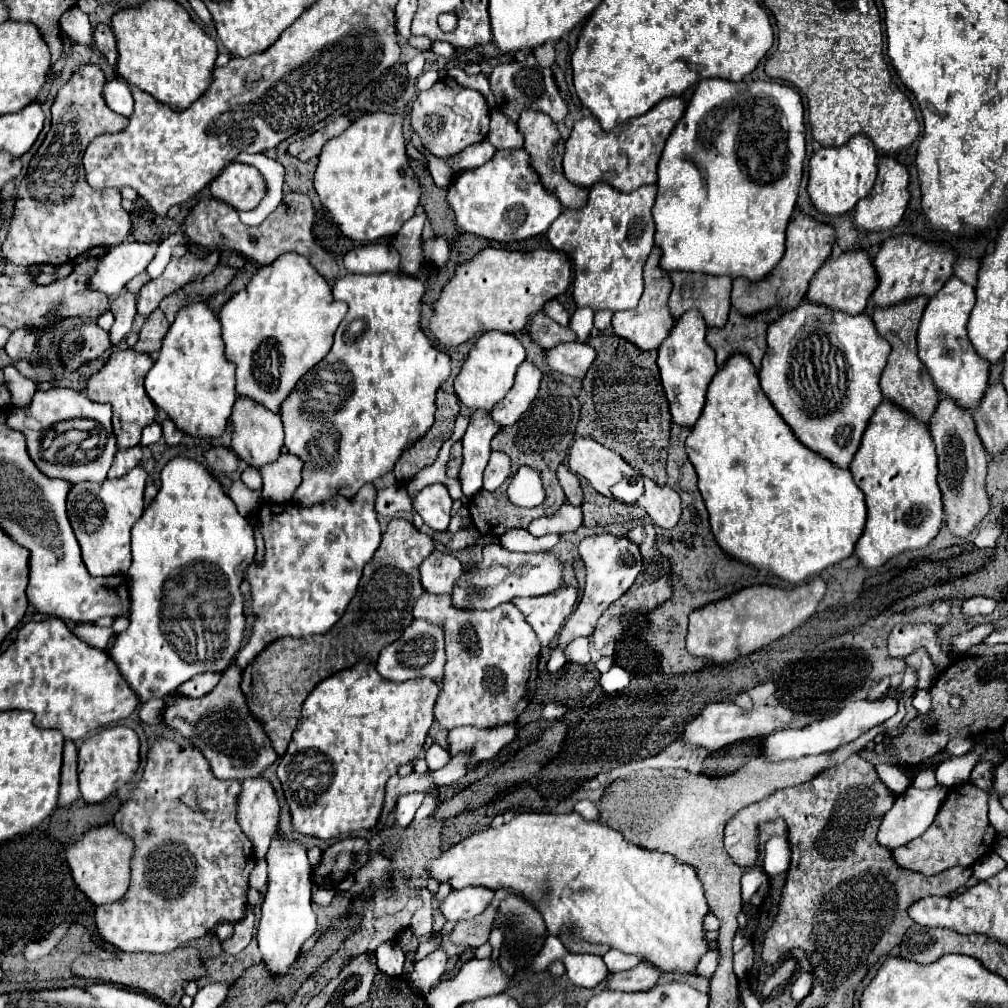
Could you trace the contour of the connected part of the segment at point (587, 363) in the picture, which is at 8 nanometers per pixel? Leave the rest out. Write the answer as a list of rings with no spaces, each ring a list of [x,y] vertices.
[[[568,342],[556,346],[554,350],[546,350],[546,362],[552,370],[580,380],[588,374],[594,358],[596,350],[580,342]]]

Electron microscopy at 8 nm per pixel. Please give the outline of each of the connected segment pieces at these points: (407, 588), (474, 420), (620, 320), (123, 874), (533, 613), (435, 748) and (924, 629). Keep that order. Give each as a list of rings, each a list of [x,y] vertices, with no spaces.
[[[394,518],[382,534],[382,544],[374,558],[364,566],[356,596],[340,622],[334,624],[334,632],[328,630],[324,634],[304,638],[274,640],[244,668],[242,692],[246,696],[246,704],[252,716],[262,724],[278,756],[286,752],[300,720],[302,702],[316,684],[366,658],[376,662],[380,650],[400,638],[404,628],[410,626],[414,620],[412,606],[424,592],[418,568],[430,552],[434,552],[434,540],[430,536],[422,534],[406,518]]]
[[[474,410],[466,434],[462,436],[464,444],[464,464],[460,470],[460,482],[466,498],[472,498],[482,490],[482,472],[490,458],[490,442],[496,436],[500,426],[490,418],[486,410]]]
[[[654,246],[650,252],[650,258],[646,262],[646,288],[644,288],[644,294],[642,294],[638,306],[634,310],[614,312],[614,316],[612,316],[614,332],[620,338],[626,338],[628,342],[636,344],[640,350],[656,350],[674,326],[674,320],[672,320],[670,308],[668,308],[668,296],[672,290],[672,282],[670,282],[668,272],[660,268],[660,256],[662,256],[662,250],[658,246]]]
[[[98,826],[82,836],[82,840],[74,842],[66,850],[66,858],[70,862],[72,878],[78,888],[90,898],[92,904],[102,906],[106,902],[120,900],[130,884],[130,860],[134,854],[134,840],[114,826]]]
[[[566,586],[566,590],[560,590],[558,594],[536,596],[536,598],[516,598],[512,602],[532,624],[538,636],[538,642],[542,646],[540,654],[548,656],[548,648],[552,640],[560,634],[568,616],[576,610],[578,594],[572,586]]]
[[[432,744],[432,746],[426,750],[426,756],[424,756],[424,758],[426,758],[426,762],[428,762],[430,768],[442,768],[442,766],[446,766],[446,762],[450,760],[446,748],[442,748],[440,744]]]
[[[924,622],[924,624],[908,624],[908,626],[892,628],[892,632],[888,636],[888,652],[892,656],[906,658],[920,648],[924,648],[928,652],[928,656],[940,670],[946,670],[950,666],[948,652],[942,646],[940,626]]]

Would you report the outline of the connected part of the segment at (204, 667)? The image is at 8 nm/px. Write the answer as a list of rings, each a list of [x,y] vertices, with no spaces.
[[[174,458],[160,474],[160,490],[152,506],[132,528],[132,566],[126,574],[130,592],[130,626],[116,636],[110,656],[140,702],[164,698],[182,682],[204,672],[224,672],[242,646],[246,634],[244,596],[240,584],[246,566],[254,562],[256,542],[252,526],[238,514],[220,482],[196,460]]]

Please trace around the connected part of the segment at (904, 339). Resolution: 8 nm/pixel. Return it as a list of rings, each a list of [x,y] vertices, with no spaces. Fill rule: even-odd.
[[[910,298],[910,302],[900,302],[898,306],[890,306],[890,310],[874,310],[872,320],[878,332],[890,342],[892,352],[888,356],[888,364],[880,378],[880,388],[884,398],[892,400],[900,408],[914,414],[918,420],[930,424],[934,408],[938,404],[938,390],[934,382],[930,382],[930,374],[926,374],[926,366],[922,366],[916,348],[916,330],[924,312],[928,298]]]

